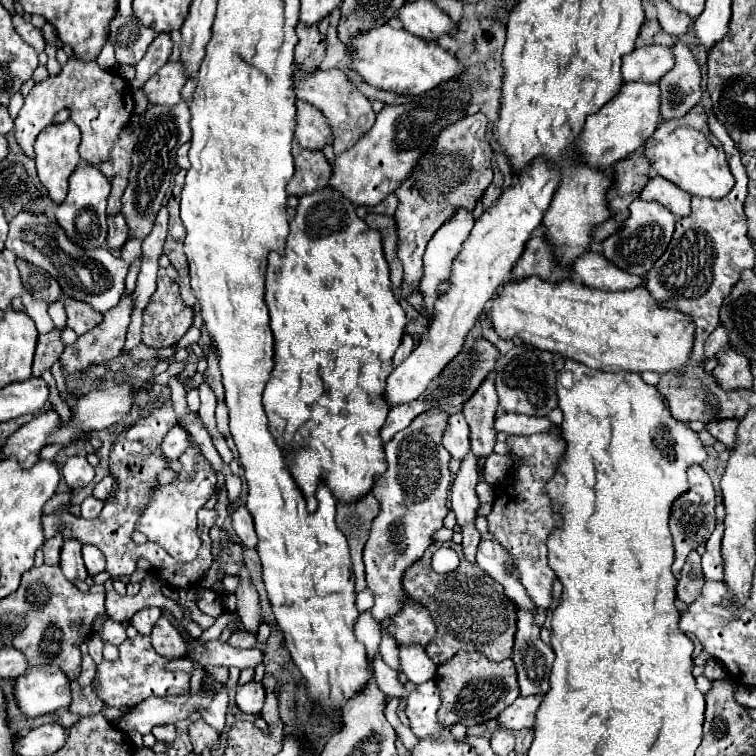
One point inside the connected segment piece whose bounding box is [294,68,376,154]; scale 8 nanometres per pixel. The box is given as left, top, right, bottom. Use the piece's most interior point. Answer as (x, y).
(348, 111)

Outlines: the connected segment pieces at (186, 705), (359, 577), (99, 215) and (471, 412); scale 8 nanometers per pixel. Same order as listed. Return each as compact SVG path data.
M198 694L170 696L170 700L150 698L150 700L144 700L142 704L134 706L134 710L130 714L126 714L124 720L118 722L118 728L138 730L140 734L146 734L154 726L174 724L178 720L184 720L196 710L198 710Z
M366 494L362 500L354 504L338 504L336 512L336 526L344 532L350 554L354 562L354 576L356 576L356 592L362 592L366 588L364 580L364 562L362 562L362 548L368 540L372 520L378 516L378 500L372 494Z
M80 164L76 168L76 172L70 176L70 188L68 188L66 200L54 208L54 218L58 220L58 224L62 226L66 236L74 244L78 244L82 250L100 248L106 242L106 230L108 230L108 226L106 226L106 196L108 194L110 194L110 184L108 184L106 176L102 176L102 172L94 166Z
M492 372L462 408L462 414L470 426L470 448L478 458L490 456L496 444L494 432L496 410L498 410L498 394L494 388L494 372Z

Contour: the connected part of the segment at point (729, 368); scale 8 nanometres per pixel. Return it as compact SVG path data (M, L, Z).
M726 348L716 356L716 360L718 366L712 370L712 376L722 390L738 390L752 386L750 362L742 354L734 352L732 348Z

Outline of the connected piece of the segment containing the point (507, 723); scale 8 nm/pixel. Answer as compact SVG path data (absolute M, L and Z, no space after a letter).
M528 696L528 698L518 698L506 712L498 716L498 726L508 728L508 730L528 730L534 726L534 714L542 702L542 696Z

